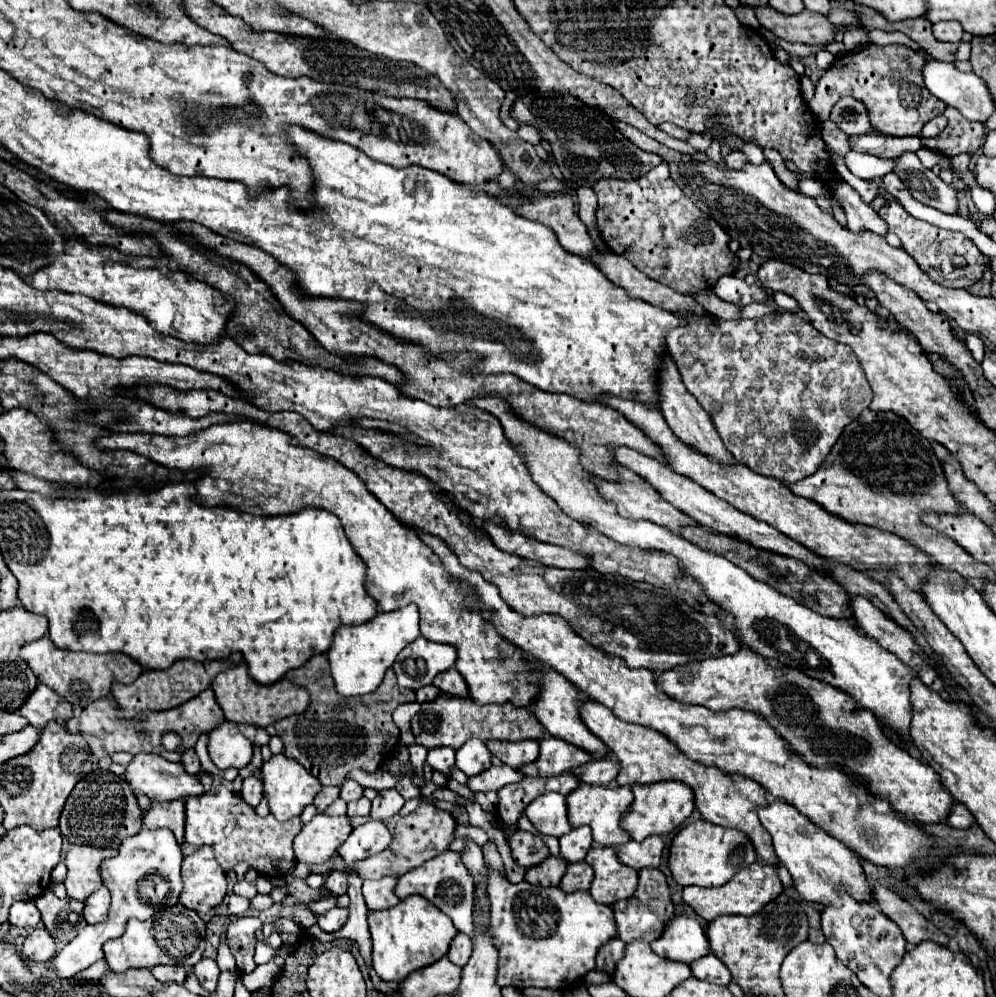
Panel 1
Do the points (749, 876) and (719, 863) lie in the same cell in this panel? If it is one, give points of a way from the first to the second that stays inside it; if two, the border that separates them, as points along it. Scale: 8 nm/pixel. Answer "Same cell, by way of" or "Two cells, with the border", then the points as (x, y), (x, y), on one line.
Two cells, with the border (683, 886), (719, 887), (730, 881), (738, 871), (741, 871), (744, 867), (749, 867), (758, 859)

